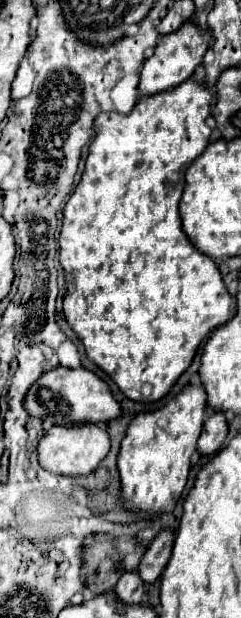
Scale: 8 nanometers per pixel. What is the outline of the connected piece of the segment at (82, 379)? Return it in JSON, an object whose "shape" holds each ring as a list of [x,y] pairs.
{"shape":[[[57,367],[49,373],[43,373],[41,379],[29,389],[25,397],[25,409],[31,417],[37,419],[53,419],[53,425],[83,425],[83,423],[109,423],[121,415],[121,405],[111,395],[105,381],[101,381],[93,371],[89,369],[67,369]]]}

